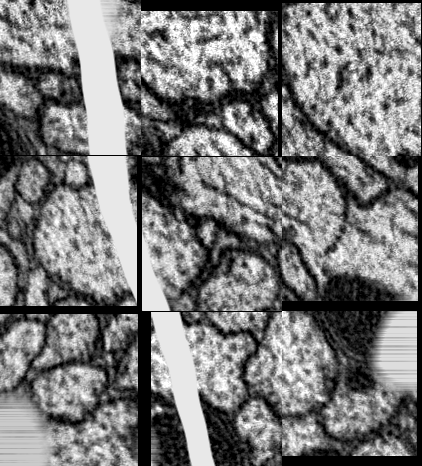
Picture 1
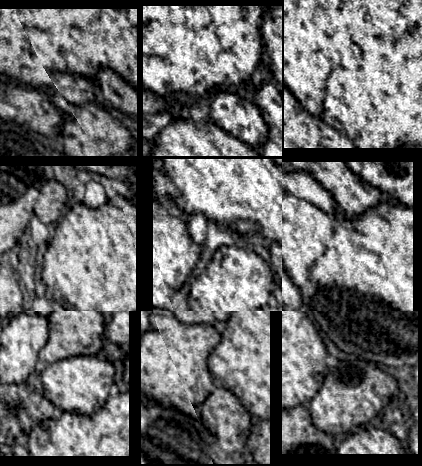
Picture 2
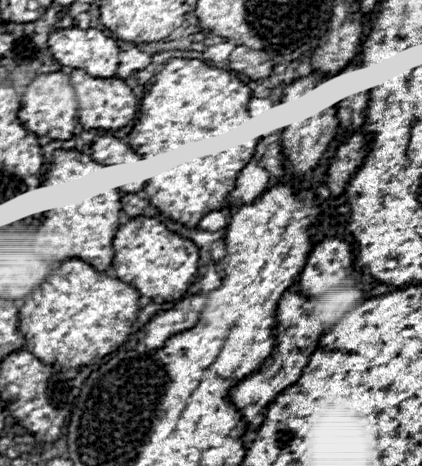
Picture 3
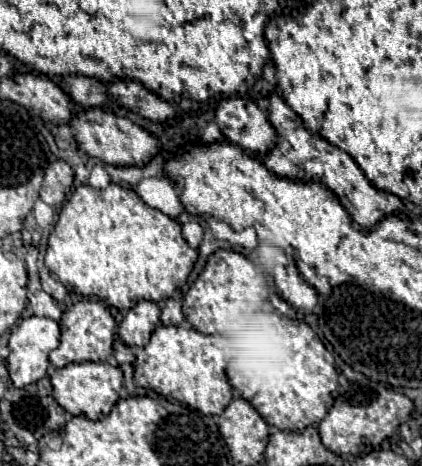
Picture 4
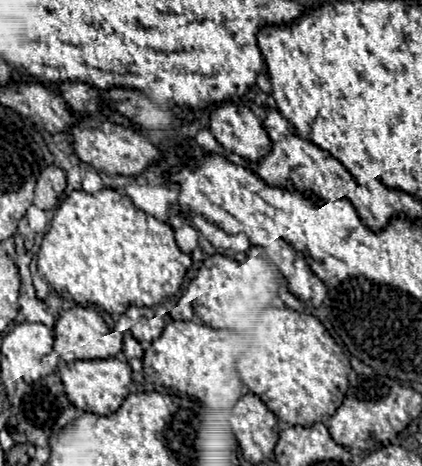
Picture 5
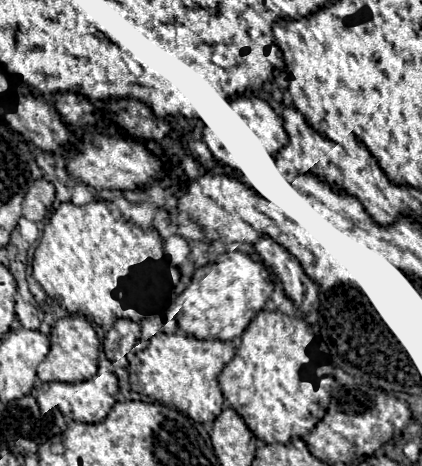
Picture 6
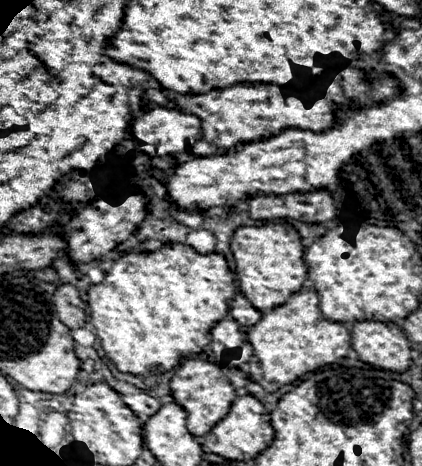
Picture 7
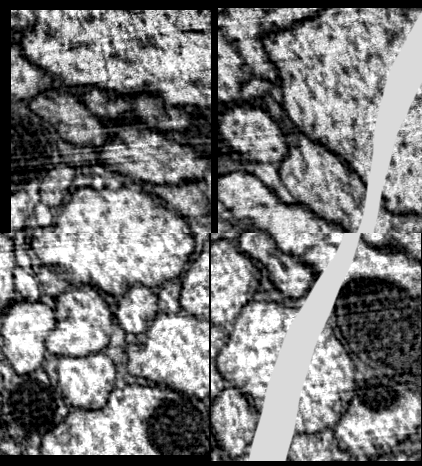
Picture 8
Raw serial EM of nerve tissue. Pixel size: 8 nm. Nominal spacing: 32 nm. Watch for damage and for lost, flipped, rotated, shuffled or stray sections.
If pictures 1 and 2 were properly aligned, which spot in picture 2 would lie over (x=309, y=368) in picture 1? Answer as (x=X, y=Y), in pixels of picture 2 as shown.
(x=296, y=361)

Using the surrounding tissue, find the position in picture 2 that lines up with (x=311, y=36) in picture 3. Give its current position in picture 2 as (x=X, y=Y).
(x=29, y=138)

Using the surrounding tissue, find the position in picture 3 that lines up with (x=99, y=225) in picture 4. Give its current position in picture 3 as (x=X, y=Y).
(x=212, y=112)

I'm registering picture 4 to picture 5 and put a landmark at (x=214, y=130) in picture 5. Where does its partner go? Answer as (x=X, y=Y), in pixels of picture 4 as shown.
(x=222, y=125)

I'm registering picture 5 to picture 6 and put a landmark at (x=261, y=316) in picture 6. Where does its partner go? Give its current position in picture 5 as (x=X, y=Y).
(x=269, y=312)

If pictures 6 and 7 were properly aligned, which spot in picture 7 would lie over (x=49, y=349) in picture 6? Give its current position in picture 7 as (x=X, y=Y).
(x=183, y=410)

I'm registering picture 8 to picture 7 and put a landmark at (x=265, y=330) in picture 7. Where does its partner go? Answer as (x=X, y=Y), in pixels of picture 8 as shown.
(x=169, y=325)

